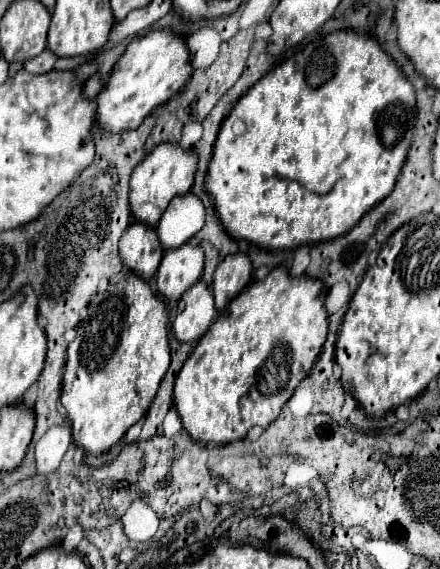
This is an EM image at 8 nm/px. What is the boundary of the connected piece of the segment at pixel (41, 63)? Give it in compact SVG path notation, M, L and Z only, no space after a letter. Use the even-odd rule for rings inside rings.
M46 48L40 56L26 60L24 70L32 72L32 74L46 74L46 72L50 72L54 68L54 62L56 62L56 56Z

